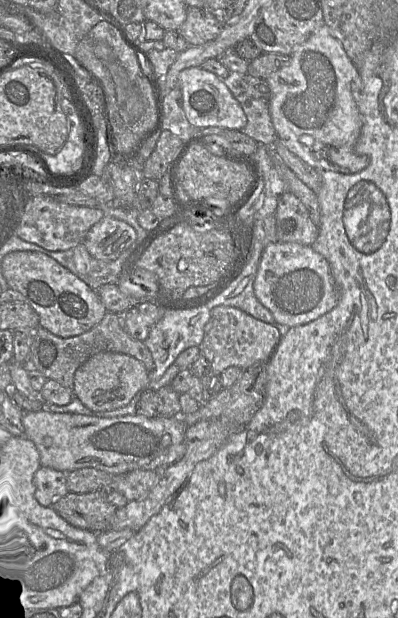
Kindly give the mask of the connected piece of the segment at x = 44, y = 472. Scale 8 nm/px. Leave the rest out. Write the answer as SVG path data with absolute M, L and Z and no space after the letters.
M40 466L33 480L33 499L43 506L51 506L54 501L67 494L66 473Z

